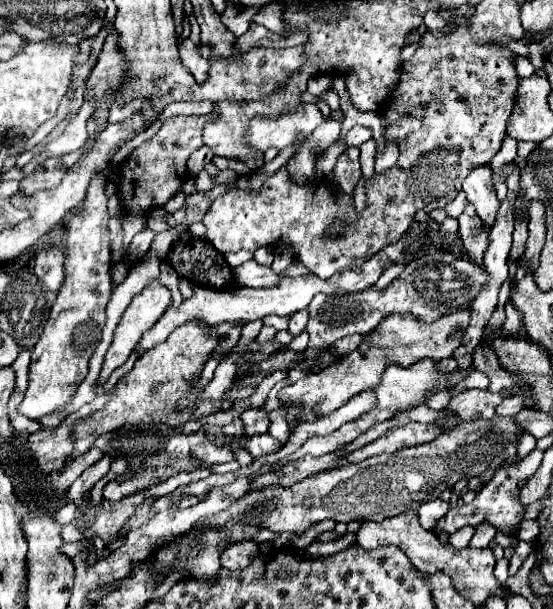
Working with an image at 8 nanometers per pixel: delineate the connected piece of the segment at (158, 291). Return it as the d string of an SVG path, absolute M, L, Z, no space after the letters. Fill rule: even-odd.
M157 280L151 282L151 286L147 286L139 296L135 296L135 298L131 300L129 308L125 310L125 314L121 316L121 320L119 320L119 324L117 324L115 338L113 338L113 344L111 344L107 356L105 356L105 364L103 364L103 370L101 370L101 376L99 376L99 384L97 384L97 386L101 386L101 384L111 376L111 372L113 372L115 368L119 368L119 366L125 364L125 360L127 360L129 354L133 352L133 348L135 348L135 344L139 342L139 338L143 336L143 332L147 332L147 330L163 316L163 312L167 310L169 304L171 304L171 294L169 294L169 290L167 290L165 286L161 286Z

